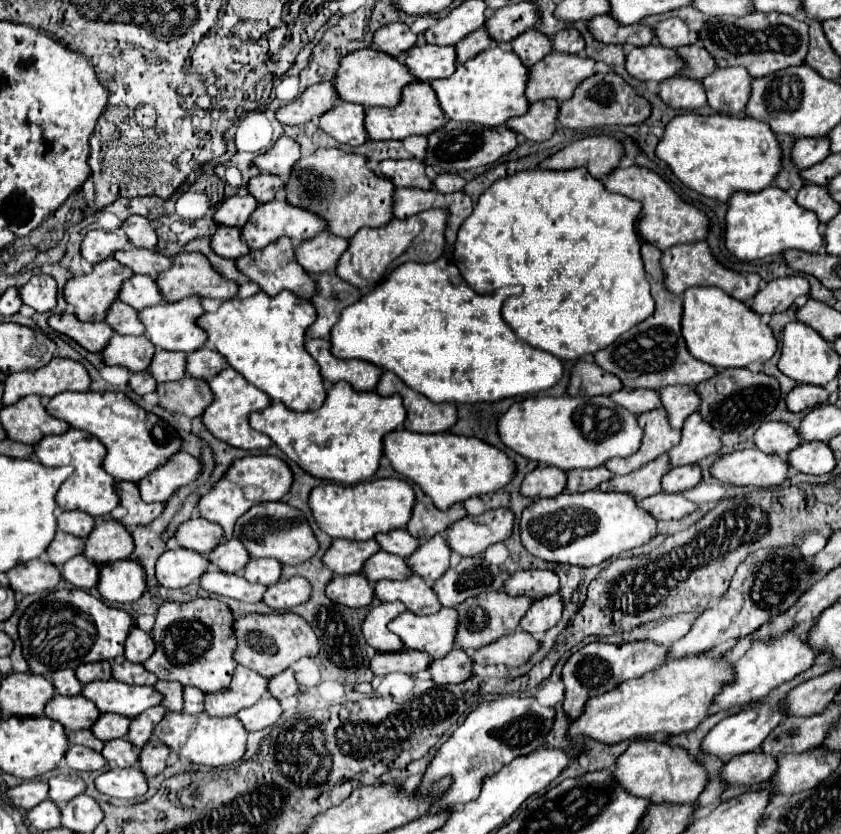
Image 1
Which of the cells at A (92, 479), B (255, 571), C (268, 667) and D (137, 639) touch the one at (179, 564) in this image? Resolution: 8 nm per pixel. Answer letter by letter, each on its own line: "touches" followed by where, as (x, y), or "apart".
A: apart
B: apart
C: apart
D: apart

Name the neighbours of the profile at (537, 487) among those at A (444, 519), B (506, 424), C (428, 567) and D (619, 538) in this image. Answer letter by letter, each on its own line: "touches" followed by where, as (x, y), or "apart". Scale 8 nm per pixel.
A: apart
B: touches (553, 465)
C: apart
D: touches (551, 496)

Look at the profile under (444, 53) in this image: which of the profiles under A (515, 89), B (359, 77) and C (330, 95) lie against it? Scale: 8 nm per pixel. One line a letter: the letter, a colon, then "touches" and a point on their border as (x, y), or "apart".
A: touches (447, 76)
B: touches (410, 71)
C: apart

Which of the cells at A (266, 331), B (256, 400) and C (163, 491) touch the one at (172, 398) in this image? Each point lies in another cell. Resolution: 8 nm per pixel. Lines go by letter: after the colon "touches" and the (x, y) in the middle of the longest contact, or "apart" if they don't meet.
A: apart
B: touches (212, 399)
C: apart

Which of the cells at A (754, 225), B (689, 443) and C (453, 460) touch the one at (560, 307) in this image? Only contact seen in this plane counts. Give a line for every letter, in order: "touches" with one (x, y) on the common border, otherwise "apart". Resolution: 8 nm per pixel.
A: apart
B: apart
C: apart

